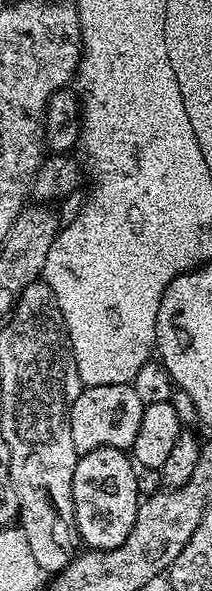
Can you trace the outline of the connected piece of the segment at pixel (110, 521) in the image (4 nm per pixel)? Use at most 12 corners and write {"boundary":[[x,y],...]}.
{"boundary":[[98,447],[73,472],[84,547],[129,536],[141,501],[132,459]]}

